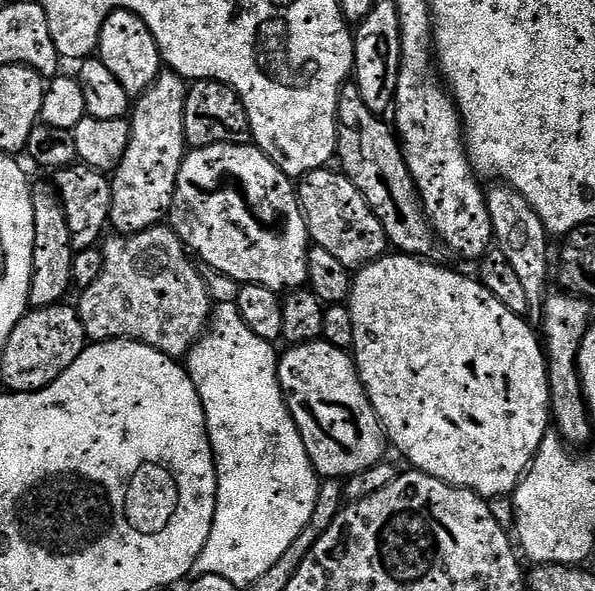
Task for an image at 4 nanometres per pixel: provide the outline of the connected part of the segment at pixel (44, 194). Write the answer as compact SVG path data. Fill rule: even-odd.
M40 183L32 187L34 205L34 257L32 258L32 280L30 281L29 304L33 308L54 307L72 287L72 234L66 221L64 206L53 184Z

